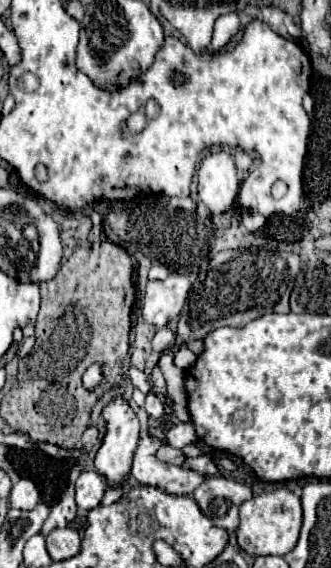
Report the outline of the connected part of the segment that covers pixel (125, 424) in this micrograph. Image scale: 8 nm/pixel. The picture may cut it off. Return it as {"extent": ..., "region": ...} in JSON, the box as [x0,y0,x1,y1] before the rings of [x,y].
{"extent":[94,398,140,486],"region":[[[112,398],[104,406],[104,410],[102,410],[102,418],[106,422],[106,434],[104,434],[102,446],[96,452],[94,464],[96,464],[98,472],[106,478],[108,486],[114,486],[114,484],[126,482],[128,476],[130,476],[132,454],[134,454],[134,448],[136,448],[138,438],[140,438],[140,422],[138,422],[136,412],[130,408],[130,404],[128,404],[126,398]]]}

